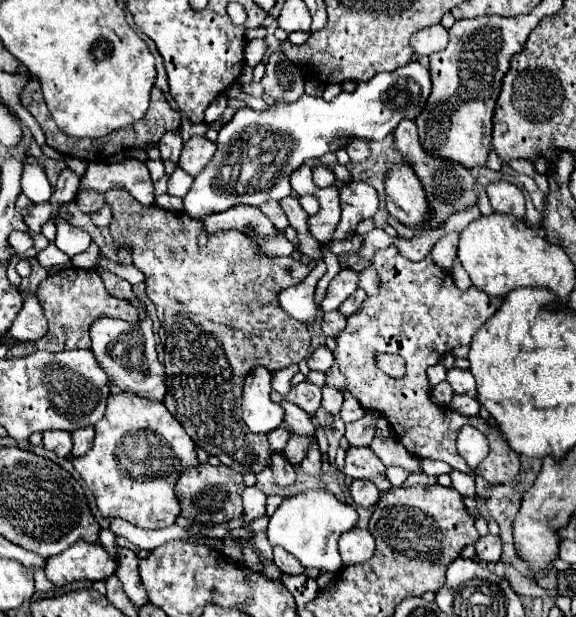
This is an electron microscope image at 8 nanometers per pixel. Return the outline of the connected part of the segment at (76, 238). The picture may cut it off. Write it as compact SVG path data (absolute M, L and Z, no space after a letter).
M58 222L58 232L56 232L56 240L54 244L66 252L68 256L74 256L74 254L80 254L84 250L88 250L92 238L86 230L80 230L80 228L74 228L72 224L68 222Z

